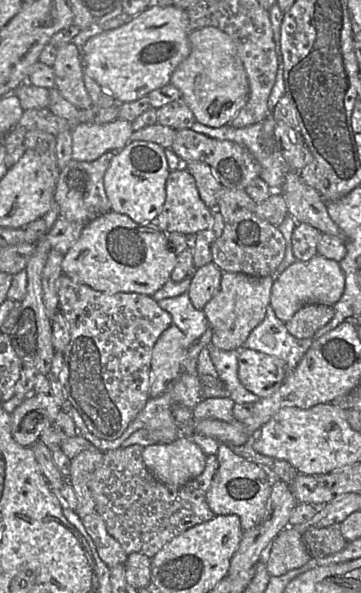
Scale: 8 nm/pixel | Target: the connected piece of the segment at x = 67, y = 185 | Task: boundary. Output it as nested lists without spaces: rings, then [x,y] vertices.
[[[119,151],[107,152],[92,162],[81,162],[72,159],[60,170],[53,193],[53,202],[59,206],[61,218],[67,221],[89,223],[110,210],[103,178],[111,160]]]

